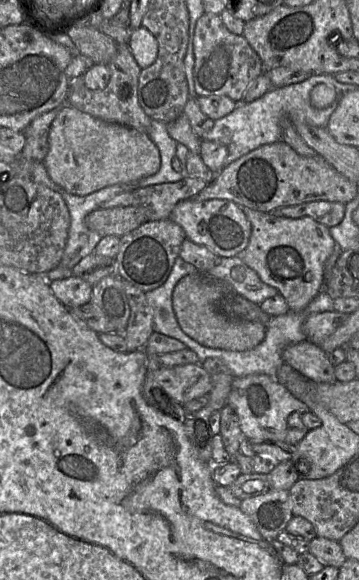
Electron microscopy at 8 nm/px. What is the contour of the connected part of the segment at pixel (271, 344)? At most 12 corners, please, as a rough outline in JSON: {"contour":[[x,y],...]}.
{"contour":[[322,289],[303,312],[271,316],[264,340],[246,351],[219,349],[234,378],[274,379],[283,350],[306,340],[309,314],[334,311]]}

